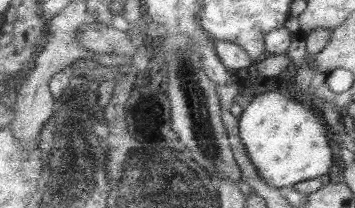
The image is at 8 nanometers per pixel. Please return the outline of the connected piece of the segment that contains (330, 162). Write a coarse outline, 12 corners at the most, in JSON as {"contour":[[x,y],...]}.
{"contour":[[289,90],[256,97],[243,144],[267,184],[326,179],[332,135]]}

